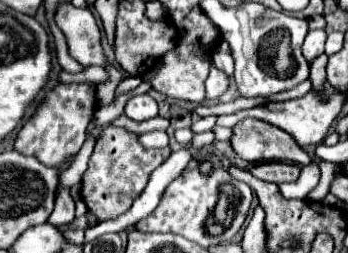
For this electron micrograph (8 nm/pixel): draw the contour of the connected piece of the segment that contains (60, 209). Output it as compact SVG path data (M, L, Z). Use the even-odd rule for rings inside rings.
M59 190L57 192L57 200L55 200L55 210L49 216L49 224L61 228L67 226L75 220L75 202L69 196L69 190Z

